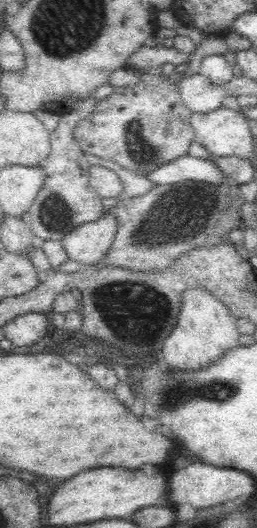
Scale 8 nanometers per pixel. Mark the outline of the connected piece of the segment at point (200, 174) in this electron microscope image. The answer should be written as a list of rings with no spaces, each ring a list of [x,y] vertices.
[[[189,153],[173,161],[167,161],[165,165],[159,165],[157,169],[145,173],[145,177],[153,181],[155,185],[169,185],[169,183],[179,183],[179,181],[207,181],[217,187],[221,187],[223,177],[229,179],[227,175],[221,175],[221,171],[213,167],[213,163],[191,157]]]

